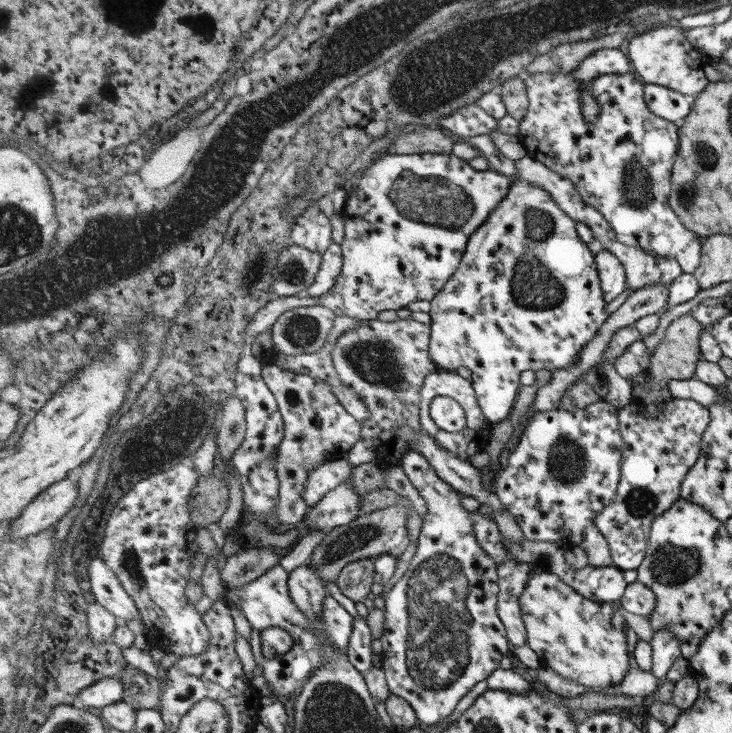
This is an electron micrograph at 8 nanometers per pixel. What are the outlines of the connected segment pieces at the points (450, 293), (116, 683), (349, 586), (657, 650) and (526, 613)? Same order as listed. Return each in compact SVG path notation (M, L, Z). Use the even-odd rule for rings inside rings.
M513 180L512 188L508 197L497 205L497 208L489 215L477 232L469 238L469 246L464 252L464 260L460 268L450 279L444 289L432 300L431 316L432 342L430 351L433 362L443 370L455 371L456 368L469 368L472 372L472 382L480 400L481 409L485 417L492 422L503 422L508 420L513 412L519 389L522 386L519 382L523 372L527 370L538 371L545 368L547 371L555 372L561 369L569 369L577 363L580 354L584 352L589 342L593 341L600 334L602 326L608 322L610 314L607 312L608 302L604 299L604 290L601 286L600 274L596 263L596 255L589 250L587 243L579 236L576 221L573 220L556 202L551 193L541 189L541 186L525 182L524 180Z
M116 677L98 680L90 687L83 689L79 696L86 707L92 706L100 709L126 700L123 681Z
M376 557L363 558L348 564L344 568L344 572L340 574L340 577L337 580L343 594L346 594L355 602L362 602L371 594L371 586L375 584L375 561Z
M662 628L655 633L651 645L654 660L652 673L663 681L673 662L682 657L681 641L670 628Z
M535 568L531 573L528 588L521 595L520 603L524 623L528 629L528 646L538 656L542 668L550 668L565 678L601 693L611 693L606 690L624 681L630 671L633 655L627 634L630 626L613 603L595 602L563 582L555 573L549 570L536 572Z

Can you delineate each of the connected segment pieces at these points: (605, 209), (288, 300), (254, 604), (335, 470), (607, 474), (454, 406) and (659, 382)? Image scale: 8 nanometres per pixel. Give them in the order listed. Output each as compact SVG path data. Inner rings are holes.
M545 72L535 73L528 77L525 77L527 94L530 100L530 105L523 120L520 120L520 127L518 137L520 141L527 146L528 156L542 162L545 166L554 170L557 174L568 178L575 185L575 189L579 191L579 195L583 197L583 200L588 205L594 206L603 213L603 216L611 223L613 230L615 230L617 238L627 246L638 246L645 252L652 252L657 256L667 256L676 258L681 265L681 268L685 273L694 273L702 261L702 254L704 249L704 241L700 236L697 236L692 230L688 229L688 226L684 225L684 222L677 216L675 210L673 210L670 198L672 197L672 172L676 165L677 157L680 154L680 127L674 124L669 119L661 118L657 116L648 105L648 102L644 97L645 84L641 81L639 76L635 72L619 74L609 73L596 78L590 86L582 86L576 78L572 75L572 72ZM583 89L587 89L589 97L595 99L602 108L600 114L600 120L597 122L587 122L585 120L582 111L582 102L580 101L580 92Z
M281 296L275 297L267 306L261 307L261 310L255 314L254 319L250 322L246 333L250 338L261 334L272 328L277 319L285 314L288 310L298 306L322 305L322 301L318 296Z
M279 564L241 588L227 586L227 597L243 611L253 625L253 632L248 642L256 664L263 668L262 677L273 689L270 695L283 702L293 700L293 696L300 693L303 685L313 676L313 673L322 667L316 663L316 655L320 655L325 646L333 646L333 648L339 648L343 654L349 654L355 619L335 597L328 594L323 603L323 612L318 614L318 620L308 620L292 597L288 583L289 577L290 572ZM274 626L290 632L295 642L289 652L275 658L267 658L261 652L262 632Z
M339 458L313 469L304 486L303 499L309 506L317 505L324 496L340 485L353 472L354 464L347 458Z
M605 401L595 403L583 410L565 411L560 409L537 412L532 414L527 421L524 421L525 430L518 445L506 457L505 469L498 479L496 493L499 499L505 503L505 507L511 511L512 516L517 521L518 526L522 529L525 537L537 542L554 542L561 548L569 550L573 547L582 546L588 554L588 563L591 566L611 566L614 564L612 559L612 550L609 546L608 538L597 528L597 516L605 510L605 506L615 502L617 487L620 485L622 477L622 456L626 450L624 436L621 435L620 410L613 404L607 404Z
M437 396L431 404L431 417L446 433L462 433L468 424L463 406L447 396Z
M685 313L672 320L666 328L664 337L655 348L649 372L653 376L653 382L649 386L635 386L632 396L650 406L672 397L667 383L671 380L690 380L696 374L697 364L701 361L700 336L703 333L699 319L691 313Z

